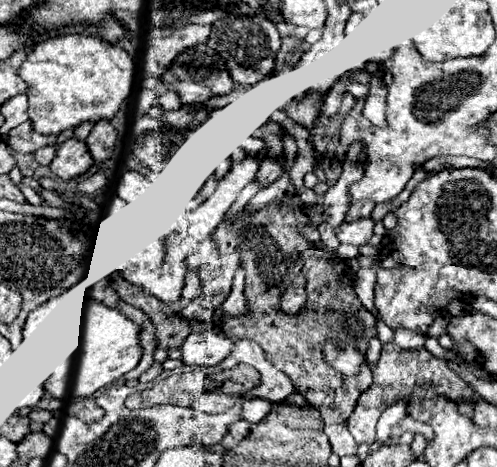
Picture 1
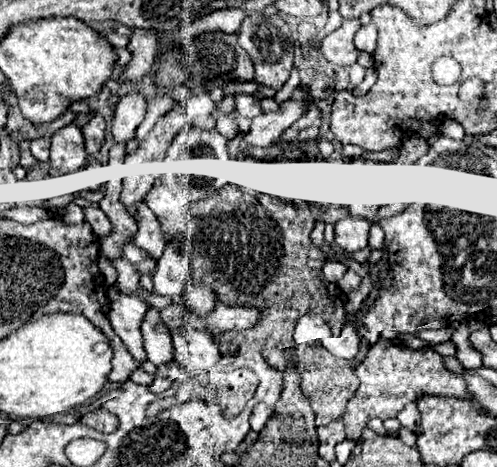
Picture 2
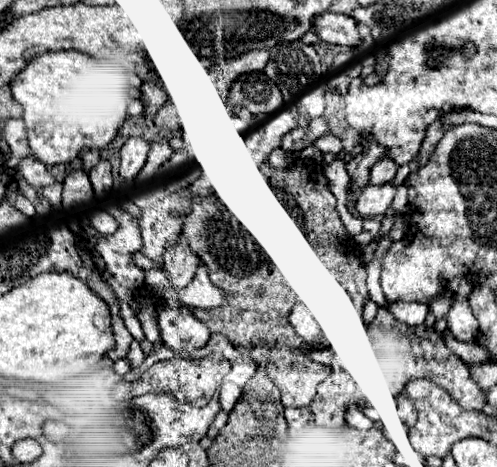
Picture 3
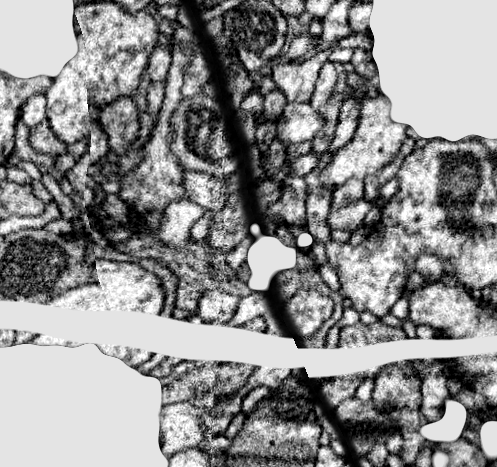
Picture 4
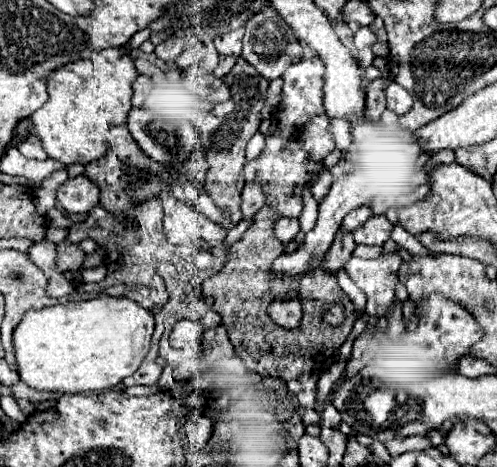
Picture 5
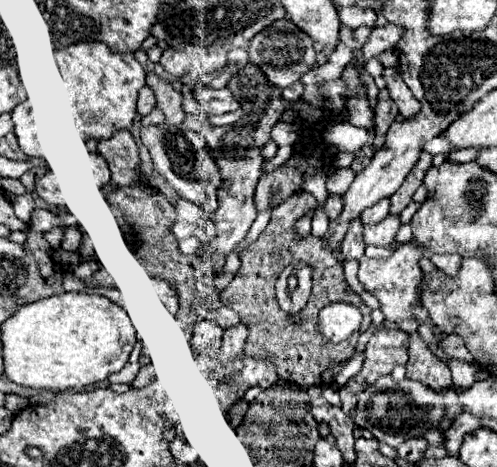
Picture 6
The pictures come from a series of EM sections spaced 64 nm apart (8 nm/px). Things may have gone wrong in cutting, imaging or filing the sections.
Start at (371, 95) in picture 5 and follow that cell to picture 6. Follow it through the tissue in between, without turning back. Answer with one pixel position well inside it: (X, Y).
(387, 109)

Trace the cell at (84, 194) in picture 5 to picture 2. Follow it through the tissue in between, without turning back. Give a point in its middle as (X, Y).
(68, 148)

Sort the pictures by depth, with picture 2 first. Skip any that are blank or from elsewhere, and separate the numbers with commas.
2, 3, 1, 4, 6, 5

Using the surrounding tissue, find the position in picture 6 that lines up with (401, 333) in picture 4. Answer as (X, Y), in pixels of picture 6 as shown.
(430, 344)

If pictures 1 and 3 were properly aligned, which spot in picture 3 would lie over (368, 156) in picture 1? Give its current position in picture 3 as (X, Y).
(381, 123)

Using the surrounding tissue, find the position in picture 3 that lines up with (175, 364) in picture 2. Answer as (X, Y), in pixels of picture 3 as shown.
(167, 338)

